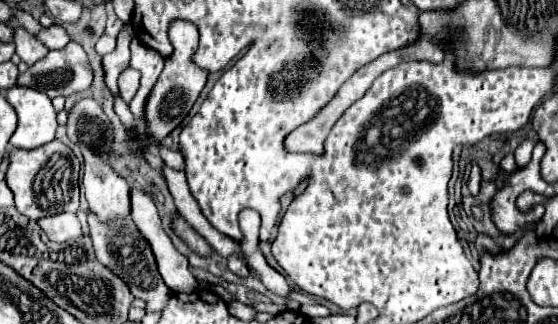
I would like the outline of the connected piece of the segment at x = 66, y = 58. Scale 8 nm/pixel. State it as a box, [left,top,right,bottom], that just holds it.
[17,42,93,98]

